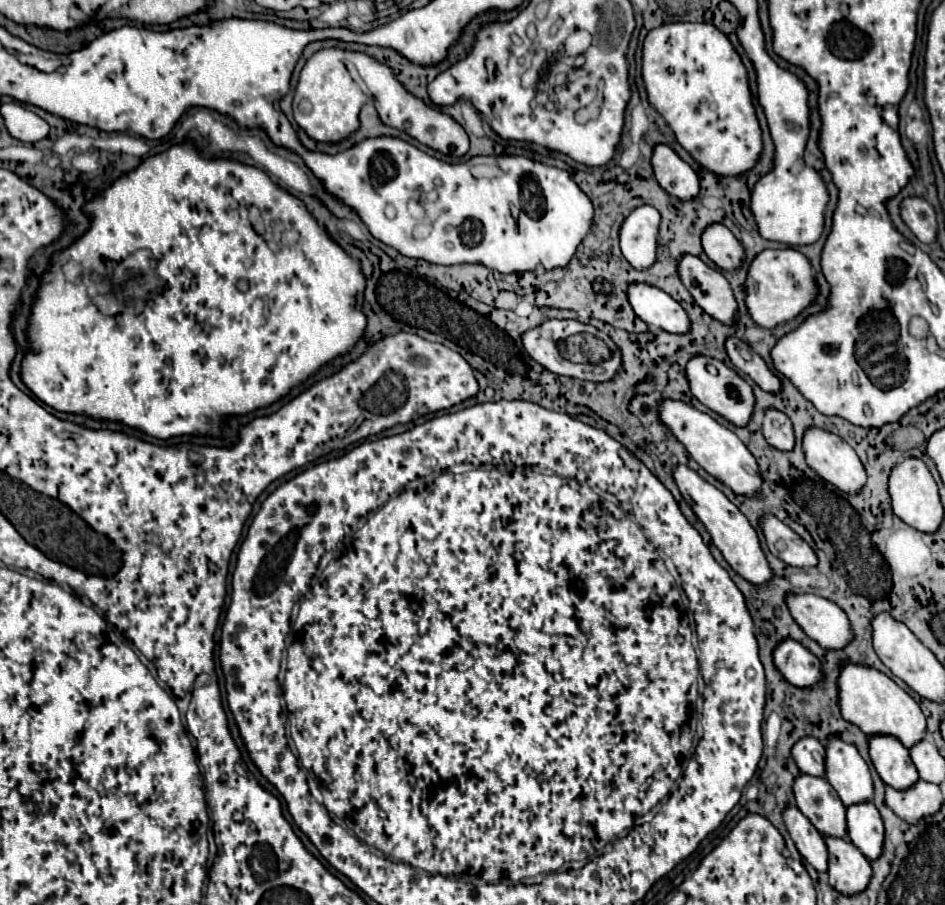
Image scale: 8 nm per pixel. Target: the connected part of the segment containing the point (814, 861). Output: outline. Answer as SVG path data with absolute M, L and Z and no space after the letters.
M794 802L784 808L782 818L784 818L786 830L788 830L790 838L794 840L798 852L818 872L826 872L826 868L828 868L828 852L826 852L826 844L822 840L822 834L810 824L810 820L798 810L798 806Z

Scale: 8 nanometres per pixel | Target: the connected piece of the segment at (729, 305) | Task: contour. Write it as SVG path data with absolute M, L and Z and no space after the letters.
M684 254L678 260L678 276L704 312L724 324L734 322L736 300L728 280L718 270L704 264L698 256Z

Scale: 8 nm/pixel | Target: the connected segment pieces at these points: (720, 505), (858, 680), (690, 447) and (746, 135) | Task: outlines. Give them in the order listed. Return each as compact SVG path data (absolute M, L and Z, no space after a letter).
M678 464L672 472L672 478L682 494L682 498L690 504L692 512L698 516L698 520L704 524L704 528L708 530L714 546L722 552L722 556L726 558L726 562L732 566L734 572L738 572L742 578L746 578L752 584L764 584L772 578L772 570L766 562L766 556L760 548L760 540L756 530L750 526L750 522L746 520L746 516L712 484L708 484L704 478L700 478L694 470L690 470L684 464Z
M840 664L838 706L842 718L856 724L866 736L892 734L910 748L926 734L926 718L920 706L892 678L864 664Z
M660 400L658 402L658 416L662 424L670 428L674 438L684 444L688 454L714 478L718 478L722 484L732 488L736 494L744 496L756 496L760 492L760 474L758 474L758 464L754 456L748 452L748 448L740 442L740 438L718 424L714 418L708 414L696 410L694 406L682 402L682 400Z
M676 22L650 30L642 48L642 80L650 104L662 114L674 130L676 140L692 154L692 158L714 174L742 174L758 162L762 152L762 130L750 104L750 88L746 68L732 48L730 40L712 24Z

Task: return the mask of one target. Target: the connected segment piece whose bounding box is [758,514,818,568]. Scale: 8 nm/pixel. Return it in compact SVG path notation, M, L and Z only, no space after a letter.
M764 514L758 520L762 534L766 538L768 550L780 558L782 562L796 566L796 568L808 568L808 566L816 566L816 554L814 550L786 524L782 524L776 516Z

